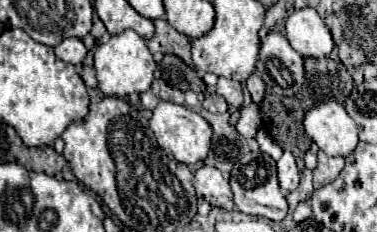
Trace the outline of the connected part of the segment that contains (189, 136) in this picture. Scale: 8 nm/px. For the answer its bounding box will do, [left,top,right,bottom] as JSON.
[149,102,211,166]

